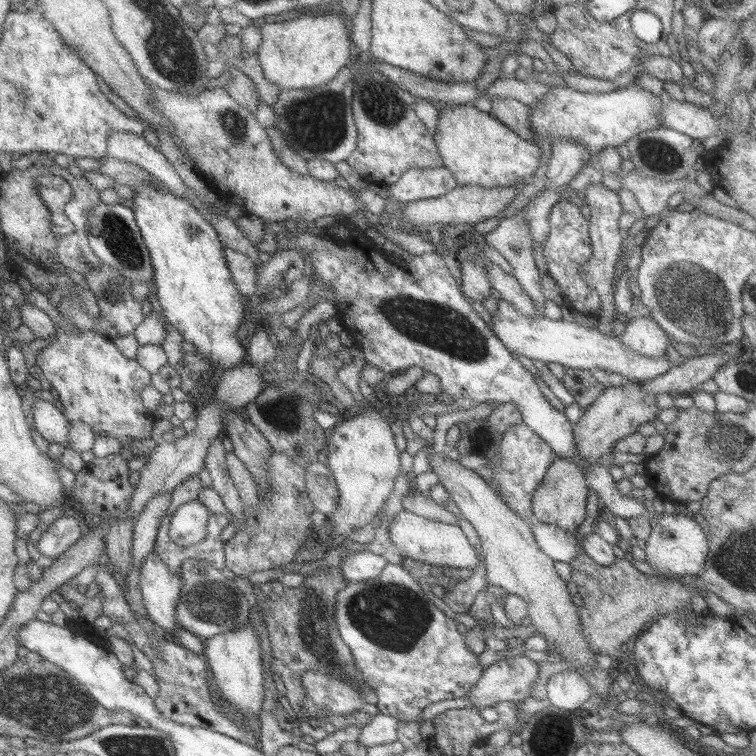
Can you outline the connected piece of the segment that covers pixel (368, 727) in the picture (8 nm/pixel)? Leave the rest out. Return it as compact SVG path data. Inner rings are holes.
M376 714L371 715L371 720L360 728L358 738L355 742L363 748L377 745L388 745L396 741L395 734L399 718Z

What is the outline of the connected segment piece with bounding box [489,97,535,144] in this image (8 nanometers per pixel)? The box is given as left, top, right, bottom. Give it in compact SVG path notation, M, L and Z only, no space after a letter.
M489 98L491 114L502 122L509 130L519 135L519 138L534 143L534 134L528 125L530 110L513 98Z

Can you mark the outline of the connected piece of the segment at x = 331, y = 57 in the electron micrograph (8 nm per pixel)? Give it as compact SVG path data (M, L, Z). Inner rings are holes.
M335 9L329 11L328 13L303 12L300 13L297 17L287 21L264 23L263 26L260 27L260 37L261 42L257 48L259 66L263 71L265 80L269 81L271 84L275 84L279 91L303 90L319 85L323 86L325 83L329 82L344 66L349 64L349 56L353 53L353 46L349 38L349 31L348 28L345 27L345 20L339 13L336 12Z

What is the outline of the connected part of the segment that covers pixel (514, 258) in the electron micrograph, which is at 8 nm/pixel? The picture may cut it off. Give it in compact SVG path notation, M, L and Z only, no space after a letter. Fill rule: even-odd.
M523 209L509 218L500 218L497 227L479 237L483 244L497 251L513 269L512 277L534 302L539 314L543 311L543 295L540 291L541 276L534 264L532 242Z

